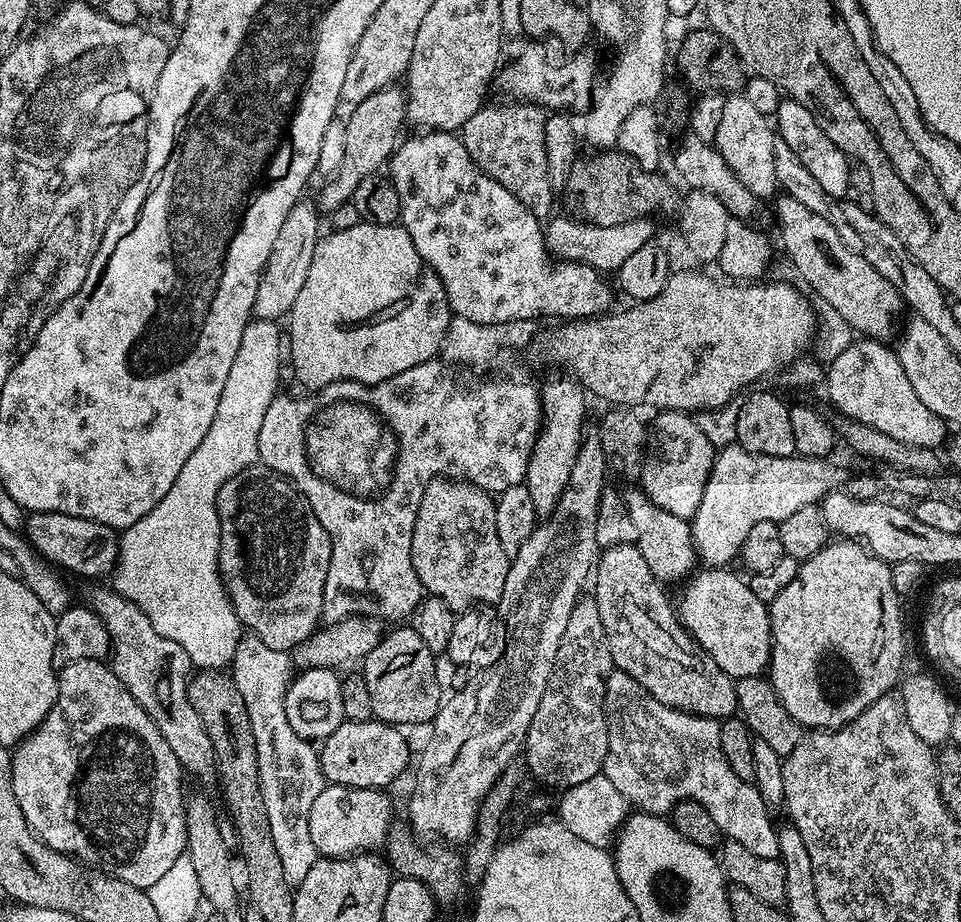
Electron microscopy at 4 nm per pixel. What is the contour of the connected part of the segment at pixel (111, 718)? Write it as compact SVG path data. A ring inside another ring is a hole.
M70 660L59 669L56 701L50 714L46 714L46 718L36 728L31 739L21 743L16 751L11 753L12 789L16 805L22 810L32 833L46 846L59 852L65 852L70 857L80 857L87 854L88 847L92 844L93 850L106 863L112 864L111 875L117 876L122 882L130 882L130 886L138 886L145 890L154 886L154 882L158 882L158 878L162 878L162 874L166 874L166 870L170 870L170 866L174 866L174 862L178 862L178 858L185 855L188 847L188 831L184 813L186 773L181 768L174 750L170 750L170 746L166 746L166 738L162 738L162 734L158 730L158 726L154 726L150 714L146 714L146 710L138 704L134 694L130 694L130 690L126 690L126 686L114 675L111 667L104 660Z

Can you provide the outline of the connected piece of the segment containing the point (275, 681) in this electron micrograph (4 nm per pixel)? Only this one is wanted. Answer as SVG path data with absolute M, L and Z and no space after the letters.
M252 633L241 635L235 656L230 665L230 675L242 695L254 733L255 750L258 753L259 780L262 782L262 798L270 819L274 846L281 859L282 870L289 883L297 884L310 872L314 862L320 859L317 847L310 835L311 807L318 794L326 786L321 769L319 751L311 741L294 732L286 718L285 694L292 681L291 655L273 650Z

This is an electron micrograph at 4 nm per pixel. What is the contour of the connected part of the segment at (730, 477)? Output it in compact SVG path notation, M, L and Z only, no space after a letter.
M731 446L719 449L718 455L712 462L712 473L706 482L706 490L702 496L702 502L690 523L692 526L692 541L696 544L696 550L701 561L705 560L708 566L728 566L731 560L737 559L742 542L746 542L746 534L750 534L751 528L757 522L782 521L790 518L802 510L807 504L820 504L829 492L833 491L844 480L844 476L828 464L827 459L815 456L787 456L786 458L774 458L773 456L756 456L753 452L739 446Z

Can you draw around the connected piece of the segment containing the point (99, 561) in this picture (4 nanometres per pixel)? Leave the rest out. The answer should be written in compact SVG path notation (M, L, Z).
M33 512L25 519L22 532L28 535L33 548L31 551L35 555L44 557L49 564L65 573L77 572L80 576L111 573L120 554L118 536L113 529L90 518L78 518L74 514Z

